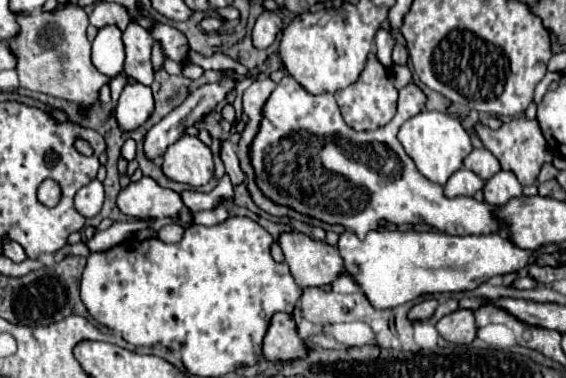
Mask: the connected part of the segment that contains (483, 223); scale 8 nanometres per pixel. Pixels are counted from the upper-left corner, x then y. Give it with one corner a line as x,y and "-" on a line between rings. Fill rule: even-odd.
285,76
277,84
273,94
269,96
263,108
259,134
255,136
251,144
251,164
255,168
257,186
273,202
291,206
301,214
307,214
311,218
317,218
329,224
343,224
345,228
353,230
359,238
365,238
367,232
377,230
379,220
387,220
393,224
429,224
453,236
491,234
491,232
501,230
503,222
493,216
493,206
487,206
485,202
477,202
475,198
467,198
467,196
447,198
443,194
443,186
421,176
413,160
405,154
401,142
397,140
397,132
405,120
413,118
415,114
423,110
425,102
427,102
427,96
423,94
423,90
415,82
411,82
399,90
397,114
393,116
389,126
381,126
371,132
357,132
351,126
347,126
345,120
341,118
339,106
333,94
325,92
325,94
313,96
305,88
301,88
291,76
-
295,152
303,152
301,162
295,162
-
339,174
345,176
351,184
365,188
365,190
359,190
359,192
365,192
365,202
339,202

